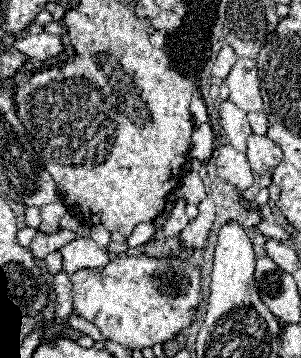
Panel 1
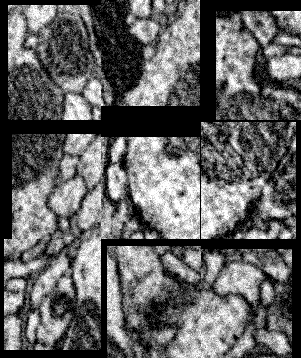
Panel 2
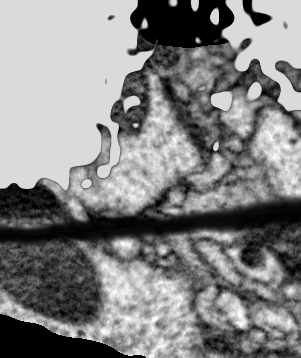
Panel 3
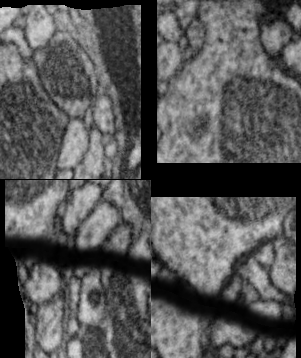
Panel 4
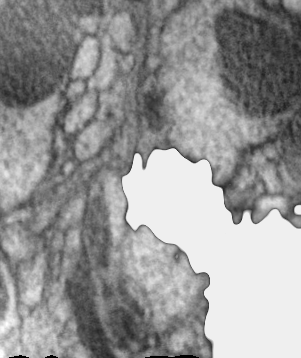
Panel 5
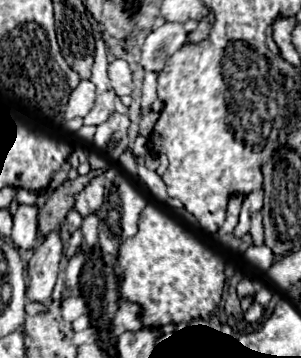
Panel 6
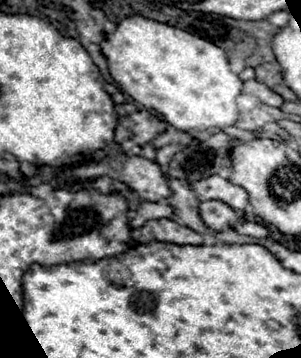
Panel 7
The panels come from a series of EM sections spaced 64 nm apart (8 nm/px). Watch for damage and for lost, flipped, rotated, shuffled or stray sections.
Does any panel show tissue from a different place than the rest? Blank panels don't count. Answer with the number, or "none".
7

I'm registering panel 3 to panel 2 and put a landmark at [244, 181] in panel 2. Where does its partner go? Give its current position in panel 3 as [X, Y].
[149, 94]

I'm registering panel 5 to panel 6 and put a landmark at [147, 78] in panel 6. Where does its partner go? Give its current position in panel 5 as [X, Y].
[151, 32]

